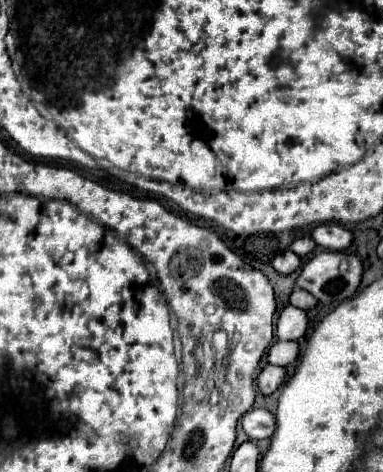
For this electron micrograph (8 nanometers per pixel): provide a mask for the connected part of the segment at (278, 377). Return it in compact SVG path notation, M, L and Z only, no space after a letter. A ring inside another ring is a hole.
M266 364L262 368L262 372L258 374L258 388L262 394L272 394L284 380L284 374L286 370L282 366L272 366L272 364Z

